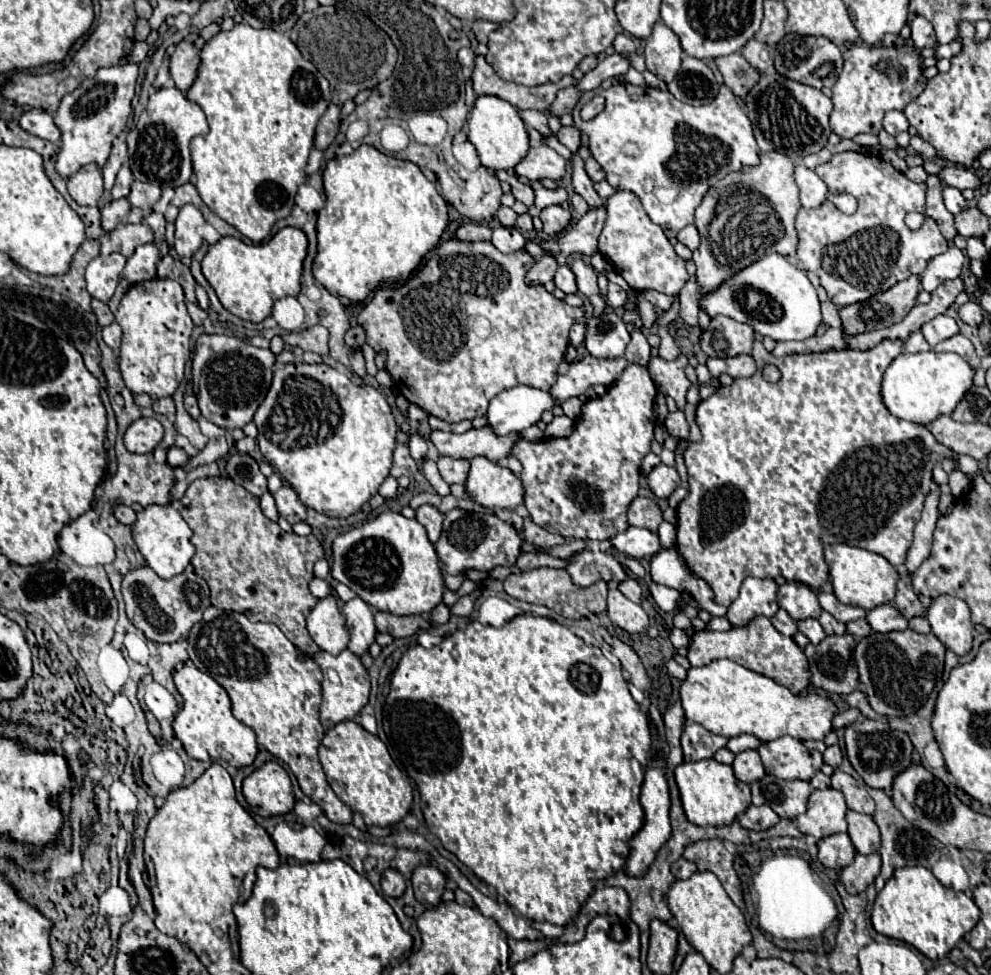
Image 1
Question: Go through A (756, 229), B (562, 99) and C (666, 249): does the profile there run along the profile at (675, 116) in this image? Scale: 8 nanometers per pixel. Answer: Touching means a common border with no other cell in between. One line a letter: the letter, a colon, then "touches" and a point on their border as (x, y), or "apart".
A: touches (720, 180)
B: touches (577, 102)
C: touches (645, 211)

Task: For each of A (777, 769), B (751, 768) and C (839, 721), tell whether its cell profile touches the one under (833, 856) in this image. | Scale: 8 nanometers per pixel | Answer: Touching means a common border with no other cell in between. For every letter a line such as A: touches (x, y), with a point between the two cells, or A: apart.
A: apart
B: apart
C: apart

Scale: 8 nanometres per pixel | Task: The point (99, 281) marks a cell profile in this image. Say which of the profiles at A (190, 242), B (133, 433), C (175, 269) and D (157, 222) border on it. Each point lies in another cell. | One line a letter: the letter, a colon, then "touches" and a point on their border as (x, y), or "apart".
A: apart
B: apart
C: apart
D: apart

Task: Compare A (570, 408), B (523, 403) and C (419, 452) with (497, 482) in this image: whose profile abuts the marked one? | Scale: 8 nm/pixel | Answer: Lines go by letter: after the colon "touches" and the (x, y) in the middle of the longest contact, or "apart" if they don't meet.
A: apart
B: apart
C: apart

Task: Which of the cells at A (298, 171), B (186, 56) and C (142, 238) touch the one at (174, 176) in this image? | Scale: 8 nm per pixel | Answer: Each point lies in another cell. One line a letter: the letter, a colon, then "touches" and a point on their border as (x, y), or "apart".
A: touches (197, 135)
B: touches (178, 88)
C: apart

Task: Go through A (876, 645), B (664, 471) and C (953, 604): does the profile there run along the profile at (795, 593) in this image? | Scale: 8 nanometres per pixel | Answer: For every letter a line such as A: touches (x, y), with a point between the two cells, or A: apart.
A: apart
B: apart
C: apart

